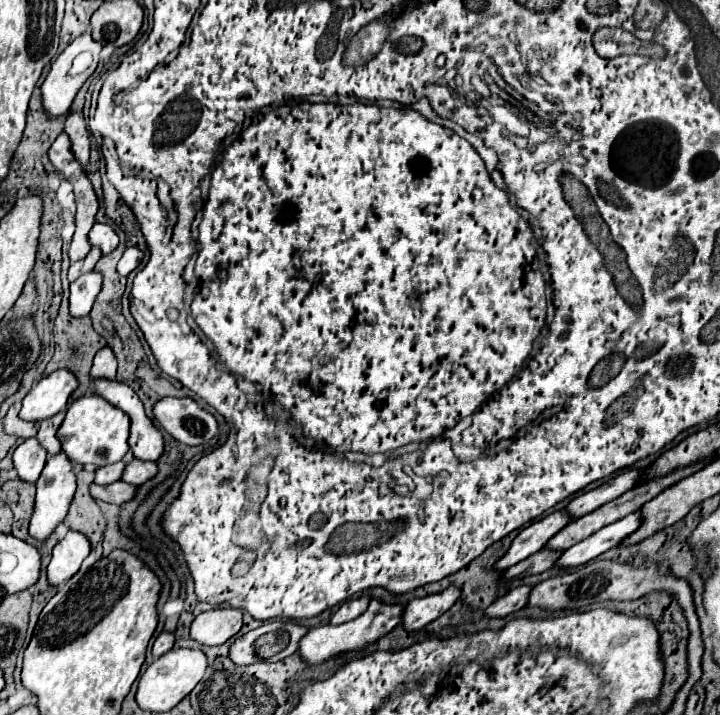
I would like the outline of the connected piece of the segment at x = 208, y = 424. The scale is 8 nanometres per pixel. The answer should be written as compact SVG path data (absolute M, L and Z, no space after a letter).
M190 397L158 399L154 417L164 431L186 445L206 445L218 431L216 419Z

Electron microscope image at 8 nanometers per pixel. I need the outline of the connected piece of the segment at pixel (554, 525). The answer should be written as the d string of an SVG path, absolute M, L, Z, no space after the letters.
M554 511L550 513L548 517L544 519L538 519L534 523L530 523L528 527L524 527L516 537L514 541L510 543L508 551L504 557L500 557L496 563L494 563L494 571L504 571L512 565L516 565L518 561L530 557L532 553L540 551L546 541L556 535L564 525L568 525L568 515L564 511Z

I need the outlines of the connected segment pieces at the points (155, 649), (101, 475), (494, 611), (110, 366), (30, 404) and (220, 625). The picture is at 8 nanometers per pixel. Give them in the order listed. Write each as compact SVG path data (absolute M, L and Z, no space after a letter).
M160 633L160 635L156 637L154 645L152 645L152 655L154 655L154 659L158 659L158 657L164 655L164 653L168 653L168 651L172 649L172 645L174 645L174 635L172 635L172 633Z
M118 461L118 463L106 465L106 467L98 467L98 469L96 469L96 479L94 479L94 481L96 481L98 485L106 485L106 483L118 481L122 469L124 469L124 461Z
M526 585L518 587L518 589L512 589L504 597L498 597L490 607L486 607L484 615L488 619L492 619L492 617L508 617L508 615L512 615L514 611L518 611L518 609L522 609L526 605L528 593L530 593L530 587L526 587Z
M102 347L96 357L94 357L94 365L90 369L92 377L106 377L106 379L114 379L116 377L116 357L112 353L110 347Z
M58 369L42 377L22 399L20 417L24 421L34 421L34 423L54 417L60 409L66 407L66 401L70 393L76 389L76 385L78 381L68 369Z
M218 607L200 613L190 625L190 637L200 645L212 647L226 643L242 627L242 613L232 607Z

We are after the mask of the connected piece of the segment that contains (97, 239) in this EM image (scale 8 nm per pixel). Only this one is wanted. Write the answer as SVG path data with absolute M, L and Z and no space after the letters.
M94 223L94 227L88 233L88 241L94 247L100 247L102 255L108 255L118 247L118 235L110 225L102 225L102 223Z

